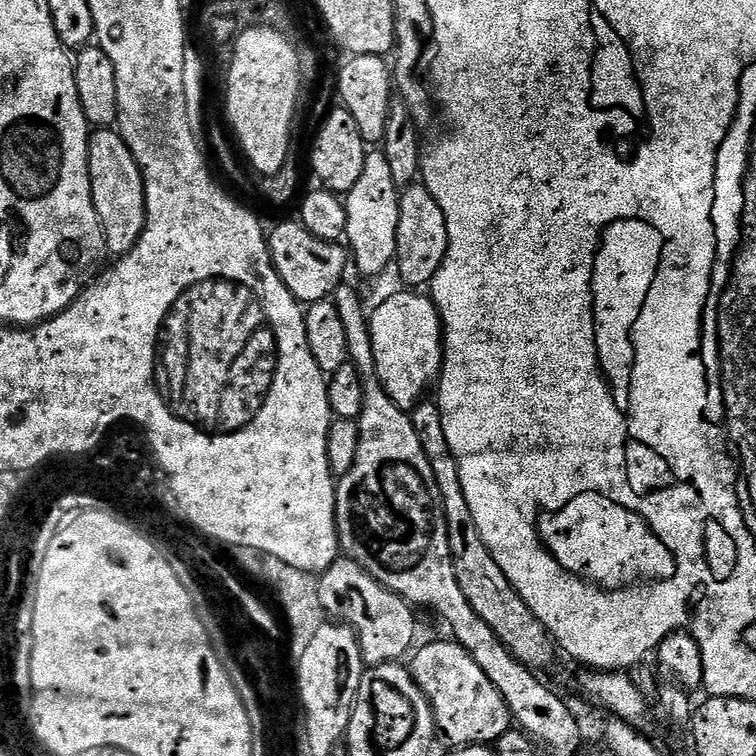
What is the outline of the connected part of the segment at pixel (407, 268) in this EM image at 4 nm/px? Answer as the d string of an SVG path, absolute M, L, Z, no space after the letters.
M415 182L400 193L400 209L398 210L398 242L396 243L396 259L394 272L400 275L401 285L412 290L420 290L431 285L434 274L442 266L448 249L448 231L446 230L446 214L442 214L442 206L434 202L434 194L422 182Z

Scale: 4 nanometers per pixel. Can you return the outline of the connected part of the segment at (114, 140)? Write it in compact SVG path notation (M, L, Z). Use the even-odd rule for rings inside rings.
M96 128L89 135L88 165L94 210L98 210L106 246L113 257L122 257L138 242L146 222L144 179L140 167L130 146L126 146L119 131L112 128Z

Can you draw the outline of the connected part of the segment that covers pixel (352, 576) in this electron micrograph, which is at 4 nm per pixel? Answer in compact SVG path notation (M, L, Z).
M338 558L329 566L328 571L323 573L322 584L324 588L328 587L328 596L326 592L327 615L333 621L346 624L354 629L365 665L396 662L409 655L410 649L413 647L412 639L416 636L416 616L412 613L415 612L413 605L390 589L383 588L367 570L347 558Z

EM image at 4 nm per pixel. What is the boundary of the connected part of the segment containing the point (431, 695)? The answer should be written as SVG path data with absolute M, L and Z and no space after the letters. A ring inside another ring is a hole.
M447 639L432 640L411 653L412 677L426 694L439 735L445 736L449 745L491 745L499 736L506 734L508 728L513 727L512 711L506 706L502 694L498 694L494 682L486 678L482 666L478 666L478 662L474 662L471 654L455 639Z

